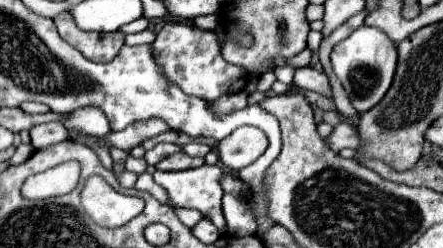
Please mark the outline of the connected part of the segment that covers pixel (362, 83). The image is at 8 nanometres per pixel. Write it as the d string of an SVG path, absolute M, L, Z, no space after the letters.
M359 26L353 30L345 40L337 42L331 50L331 66L345 88L353 108L361 114L371 110L375 104L381 102L385 92L389 90L393 76L395 76L395 66L397 66L397 44L389 40L385 32L373 26Z

